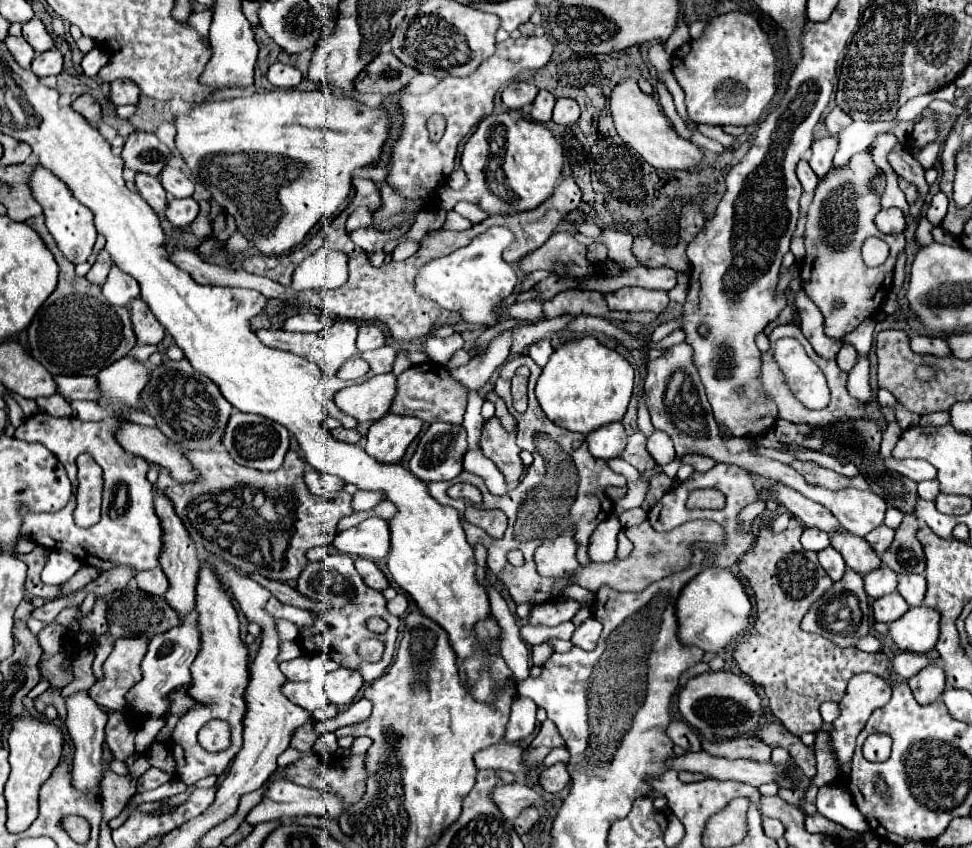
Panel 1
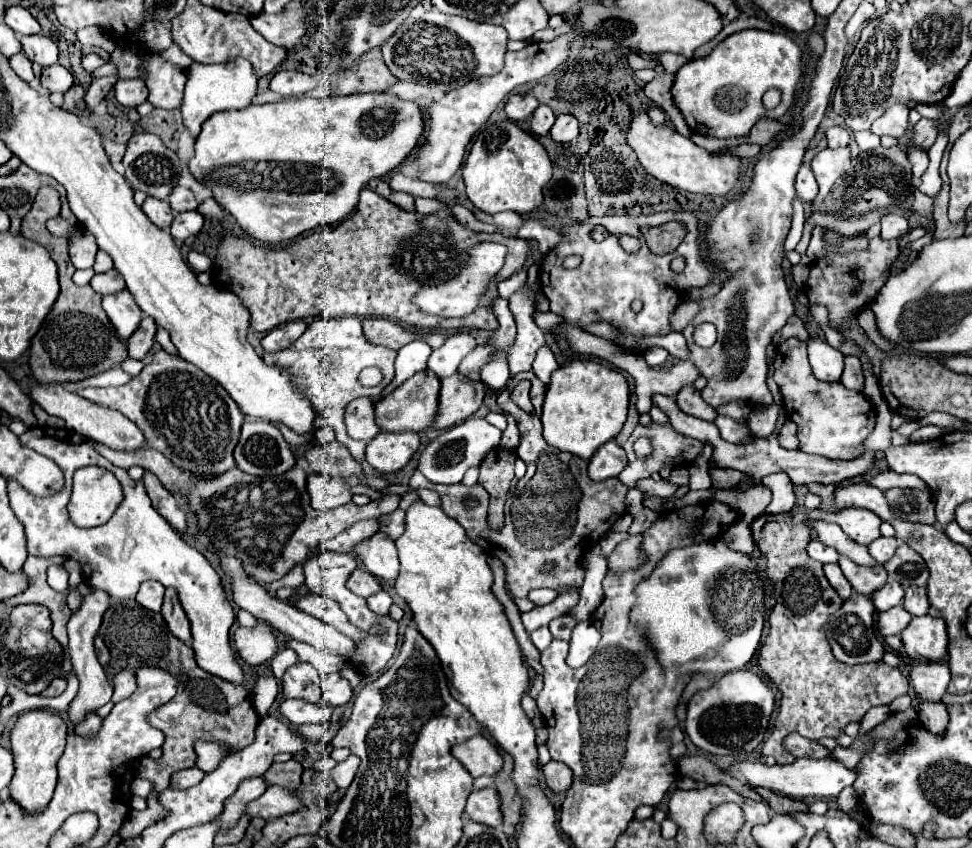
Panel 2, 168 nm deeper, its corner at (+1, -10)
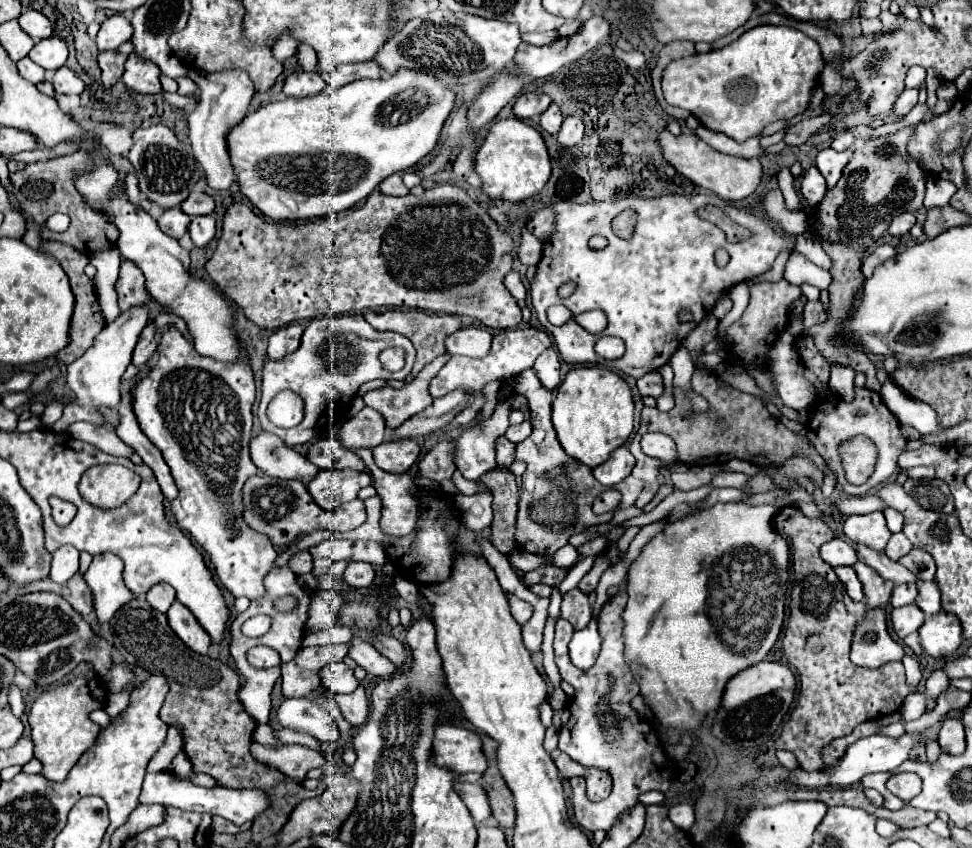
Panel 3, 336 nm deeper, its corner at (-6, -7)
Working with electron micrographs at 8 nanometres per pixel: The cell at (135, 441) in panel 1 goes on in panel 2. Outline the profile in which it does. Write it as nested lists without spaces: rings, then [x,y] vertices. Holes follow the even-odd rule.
[[[37,383],[31,387],[31,399],[41,405],[49,415],[55,415],[59,419],[63,419],[67,423],[67,429],[87,437],[87,439],[95,439],[103,445],[107,445],[109,449],[115,449],[115,451],[137,451],[137,449],[143,449],[147,447],[147,441],[141,433],[141,429],[135,427],[135,423],[131,423],[127,417],[123,417],[121,413],[115,413],[111,409],[105,409],[101,405],[95,405],[87,399],[81,399],[79,395],[63,389],[61,385],[57,383],[49,383],[49,385],[43,385],[43,383]]]

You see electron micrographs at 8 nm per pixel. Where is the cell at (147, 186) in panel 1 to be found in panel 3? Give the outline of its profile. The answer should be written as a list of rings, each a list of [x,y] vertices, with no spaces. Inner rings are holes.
[[[170,208],[170,210],[164,210],[162,218],[158,220],[158,226],[172,238],[180,240],[186,230],[188,230],[188,224],[190,224],[190,218],[186,214],[182,214],[180,208]]]

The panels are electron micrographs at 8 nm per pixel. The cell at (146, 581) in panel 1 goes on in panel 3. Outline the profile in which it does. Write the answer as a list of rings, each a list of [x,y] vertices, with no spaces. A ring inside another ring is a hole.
[[[156,584],[148,590],[146,594],[146,600],[150,602],[150,606],[158,612],[168,612],[168,608],[172,606],[172,602],[176,600],[176,594],[174,594],[174,588],[168,586],[168,584]]]

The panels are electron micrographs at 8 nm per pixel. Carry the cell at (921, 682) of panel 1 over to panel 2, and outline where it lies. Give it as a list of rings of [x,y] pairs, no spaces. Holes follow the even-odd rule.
[[[913,695],[911,707],[917,713],[917,719],[923,727],[927,727],[933,733],[943,733],[947,725],[947,707],[943,701],[919,701],[919,697]]]

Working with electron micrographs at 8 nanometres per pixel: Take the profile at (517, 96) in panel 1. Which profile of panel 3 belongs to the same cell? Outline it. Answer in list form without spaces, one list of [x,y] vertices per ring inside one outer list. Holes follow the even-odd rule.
[[[526,92],[522,96],[516,98],[514,104],[514,114],[518,118],[532,118],[532,116],[540,116],[548,106],[552,104],[550,96],[542,94],[542,92]]]

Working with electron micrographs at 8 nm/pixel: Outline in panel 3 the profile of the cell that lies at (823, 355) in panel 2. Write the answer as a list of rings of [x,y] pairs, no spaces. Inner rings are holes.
[[[832,366],[830,390],[844,402],[854,400],[854,370],[848,366]]]

